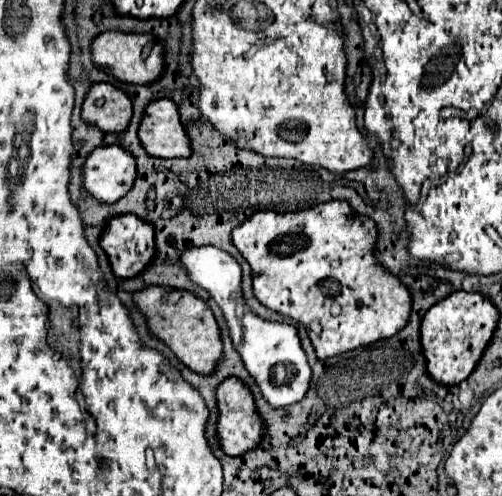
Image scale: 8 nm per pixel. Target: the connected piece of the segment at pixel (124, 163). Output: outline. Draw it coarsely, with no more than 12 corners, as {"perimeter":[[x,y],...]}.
{"perimeter":[[121,146],[95,148],[81,186],[99,202],[131,190],[135,158]]}

